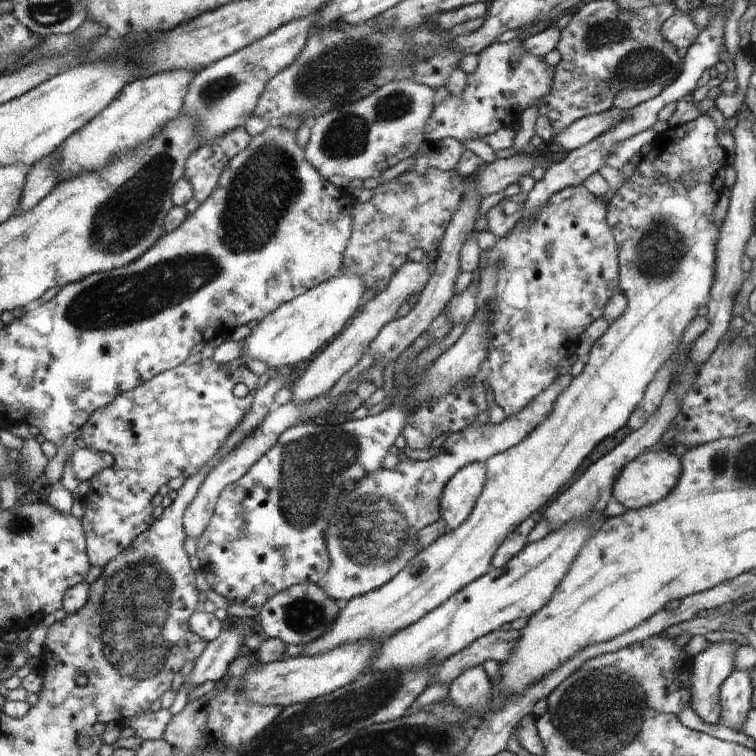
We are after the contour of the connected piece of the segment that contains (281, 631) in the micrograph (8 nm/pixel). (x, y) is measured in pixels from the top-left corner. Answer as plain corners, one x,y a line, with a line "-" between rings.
300,583
281,590
269,598
260,609
260,624
272,638
279,638
284,644
304,646
316,640
334,624
342,605
332,600
319,584

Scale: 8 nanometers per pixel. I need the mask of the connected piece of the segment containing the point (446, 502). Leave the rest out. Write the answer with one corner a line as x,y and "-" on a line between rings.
478,461
463,466
445,484
440,497
440,516
447,532
458,528
470,516
484,484
486,466

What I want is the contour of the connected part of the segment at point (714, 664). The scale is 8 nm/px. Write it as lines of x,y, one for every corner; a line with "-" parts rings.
713,643
692,658
690,676
690,708
705,724
720,721
720,687
734,670
734,654
738,644

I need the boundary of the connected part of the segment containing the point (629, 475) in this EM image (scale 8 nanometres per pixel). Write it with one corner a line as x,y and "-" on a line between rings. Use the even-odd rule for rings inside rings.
657,447
648,449
638,454
638,458
627,462
620,470
612,488
612,501
622,504
627,510
636,510
660,502
660,498
668,496
672,488
678,484
680,474
682,474
680,458
666,450
657,450

